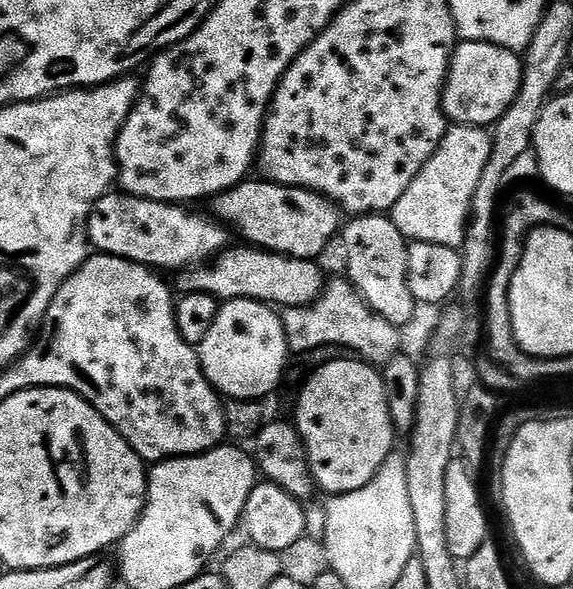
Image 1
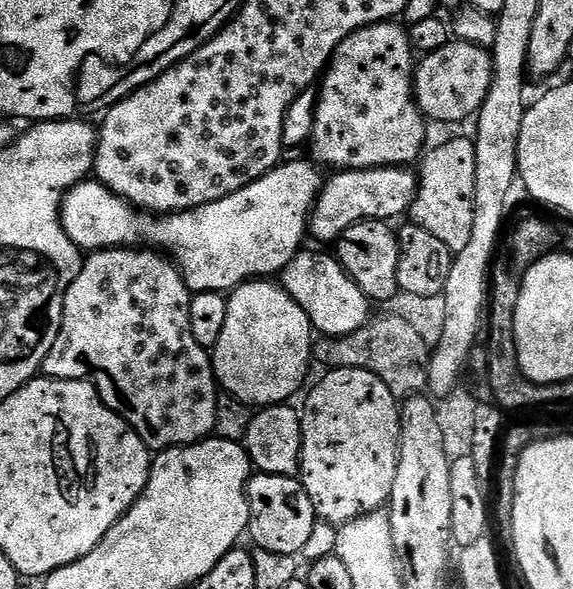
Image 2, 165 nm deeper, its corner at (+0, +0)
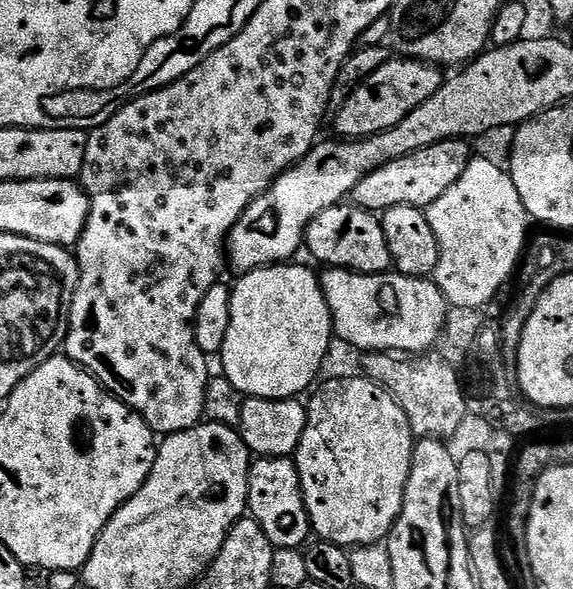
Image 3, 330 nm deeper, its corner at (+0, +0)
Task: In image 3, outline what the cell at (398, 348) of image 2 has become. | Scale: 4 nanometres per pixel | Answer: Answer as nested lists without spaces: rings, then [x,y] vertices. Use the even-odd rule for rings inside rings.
[[[370,352],[363,357],[362,372],[369,380],[373,380],[378,386],[385,388],[396,399],[398,406],[402,406],[412,427],[413,437],[447,442],[452,439],[454,430],[458,430],[458,426],[462,424],[462,418],[468,415],[457,365],[452,364],[439,354],[416,354],[409,358],[404,354]]]

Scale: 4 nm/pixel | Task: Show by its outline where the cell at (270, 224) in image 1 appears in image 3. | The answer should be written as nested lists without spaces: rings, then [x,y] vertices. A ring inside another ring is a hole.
[[[467,139],[459,140],[443,140],[434,146],[426,146],[426,150],[414,150],[414,154],[406,154],[402,158],[394,158],[394,162],[386,162],[386,166],[378,166],[378,170],[374,170],[370,174],[366,174],[358,182],[358,186],[354,186],[350,200],[357,208],[364,208],[367,212],[375,212],[382,214],[386,210],[390,210],[394,206],[414,206],[415,208],[428,209],[431,204],[438,202],[438,198],[442,198],[442,194],[446,194],[446,190],[450,190],[450,186],[454,186],[454,182],[458,182],[458,178],[462,178],[462,170],[466,170],[466,166],[474,158],[474,151]]]

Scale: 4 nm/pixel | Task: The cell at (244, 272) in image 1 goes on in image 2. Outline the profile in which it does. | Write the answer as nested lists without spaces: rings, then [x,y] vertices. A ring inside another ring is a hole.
[[[301,250],[294,259],[289,262],[284,271],[279,273],[279,283],[298,302],[310,318],[313,329],[321,337],[331,338],[334,336],[345,336],[354,334],[354,330],[368,323],[373,315],[373,301],[369,300],[335,255],[308,252]]]

